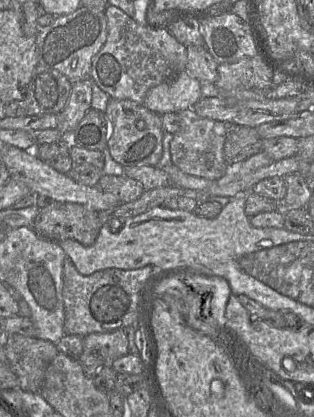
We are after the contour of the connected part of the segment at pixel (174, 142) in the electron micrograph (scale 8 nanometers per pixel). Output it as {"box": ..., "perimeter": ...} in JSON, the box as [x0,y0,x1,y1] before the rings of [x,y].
{"box":[170,108,232,181],"perimeter":[[[192,108],[181,110],[177,115],[179,130],[173,134],[170,141],[172,165],[187,174],[203,177],[210,181],[221,178],[226,172],[224,142],[232,124],[201,117]]]}

